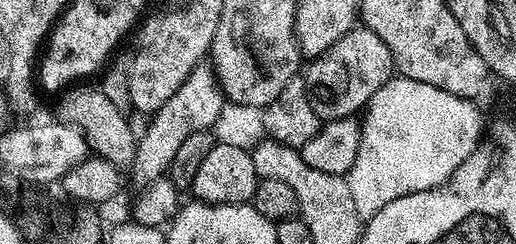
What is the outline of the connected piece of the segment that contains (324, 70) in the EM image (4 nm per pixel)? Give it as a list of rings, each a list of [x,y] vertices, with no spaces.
[[[363,26],[351,28],[349,32],[342,34],[342,38],[334,42],[334,46],[327,48],[321,56],[315,57],[309,64],[312,65],[308,68],[308,76],[306,75],[307,83],[313,89],[316,87],[329,92],[348,114],[359,113],[373,94],[394,75],[392,55],[386,42],[382,42],[378,34]]]

